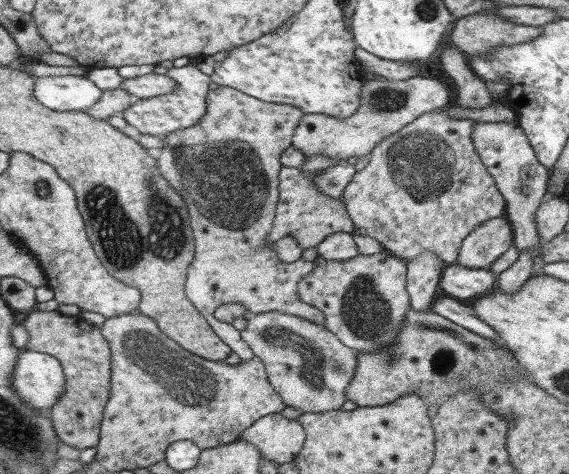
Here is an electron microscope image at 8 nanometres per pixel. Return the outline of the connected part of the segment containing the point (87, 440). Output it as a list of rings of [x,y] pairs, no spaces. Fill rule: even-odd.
[[[57,310],[32,311],[23,324],[31,338],[24,349],[46,352],[61,360],[65,370],[66,395],[52,409],[54,431],[71,448],[89,449],[101,442],[101,426],[106,404],[110,400],[113,378],[113,359],[109,340],[98,328],[77,316],[66,316]]]

